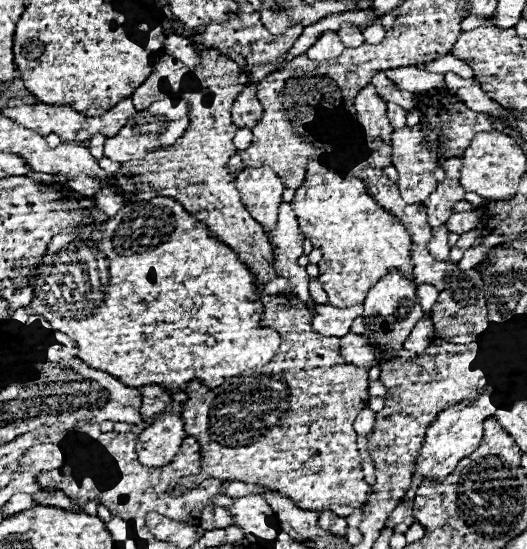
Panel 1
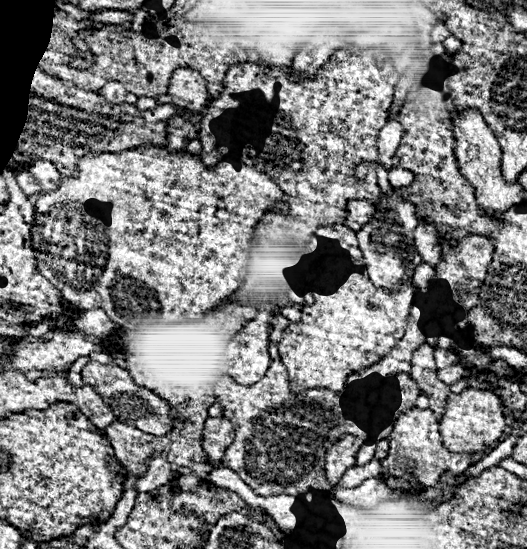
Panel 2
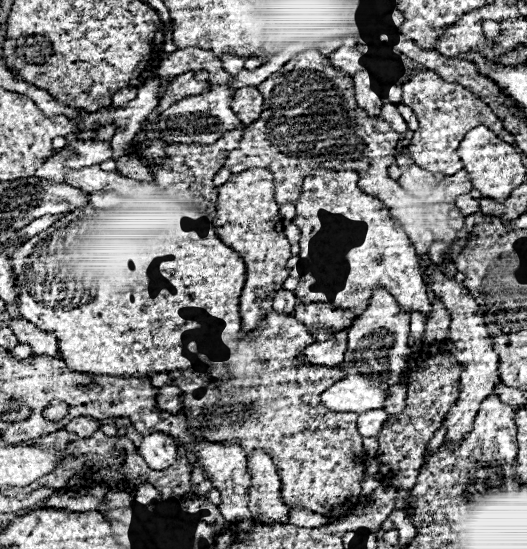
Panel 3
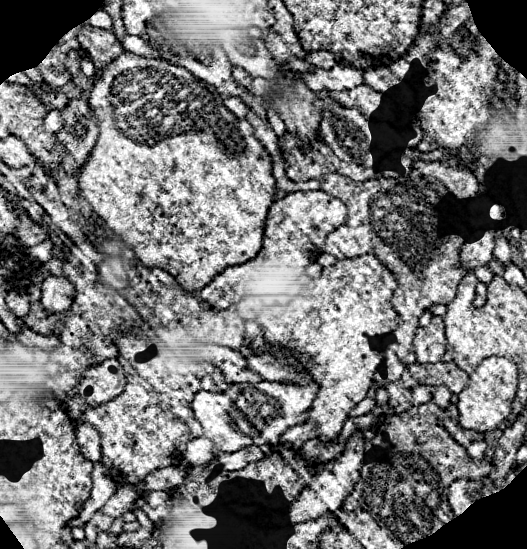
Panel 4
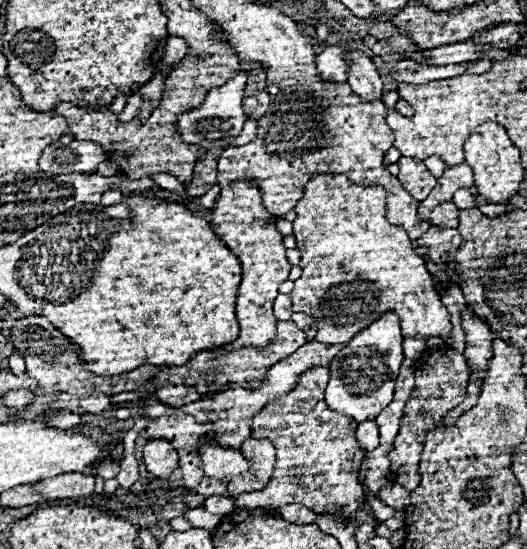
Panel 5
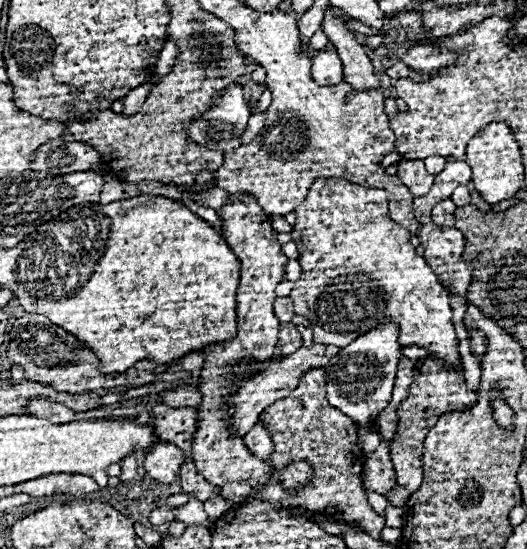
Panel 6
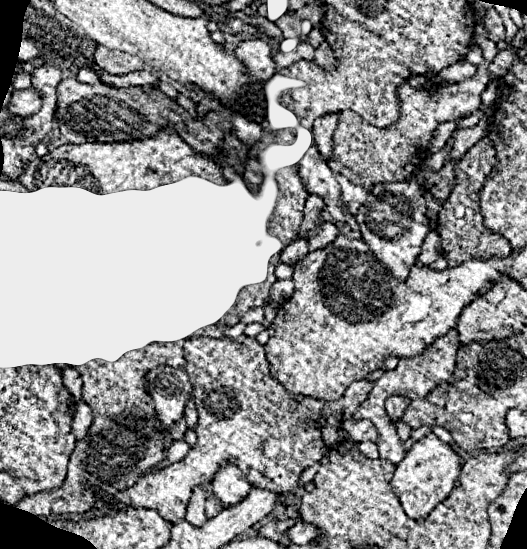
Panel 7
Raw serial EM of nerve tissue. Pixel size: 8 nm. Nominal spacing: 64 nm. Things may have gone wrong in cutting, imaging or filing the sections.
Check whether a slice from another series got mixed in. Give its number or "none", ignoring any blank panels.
none

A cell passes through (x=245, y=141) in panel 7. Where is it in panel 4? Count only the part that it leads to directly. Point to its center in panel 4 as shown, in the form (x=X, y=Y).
(x=111, y=274)

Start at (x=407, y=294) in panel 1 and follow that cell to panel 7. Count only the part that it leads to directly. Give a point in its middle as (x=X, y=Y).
(x=395, y=220)

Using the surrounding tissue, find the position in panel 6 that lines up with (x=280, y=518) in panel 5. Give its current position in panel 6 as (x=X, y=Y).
(x=280, y=518)

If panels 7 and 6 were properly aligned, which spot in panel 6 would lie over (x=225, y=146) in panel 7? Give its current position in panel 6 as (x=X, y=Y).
(x=175, y=375)

